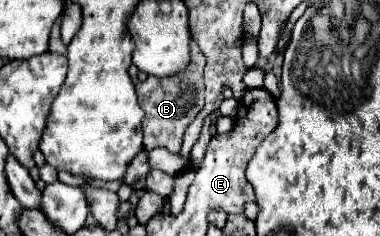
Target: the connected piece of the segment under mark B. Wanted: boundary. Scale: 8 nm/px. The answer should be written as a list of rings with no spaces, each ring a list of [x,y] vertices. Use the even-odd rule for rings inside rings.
[[[191,42],[191,62],[185,72],[181,72],[175,78],[149,76],[145,82],[139,82],[135,86],[137,96],[139,96],[139,104],[145,110],[145,118],[141,122],[145,150],[153,150],[153,148],[161,146],[173,154],[179,152],[185,128],[195,120],[195,116],[203,108],[203,68],[205,68],[205,58],[201,56],[201,50],[197,48],[197,44]]]

